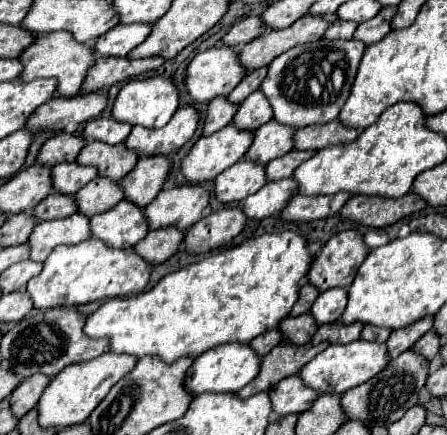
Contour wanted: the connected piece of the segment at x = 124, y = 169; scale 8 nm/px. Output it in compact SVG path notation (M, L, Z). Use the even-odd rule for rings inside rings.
M88 142L76 158L78 164L94 166L98 170L98 176L110 178L116 182L134 168L136 160L138 160L138 154L128 150L124 144L108 146L104 142Z

